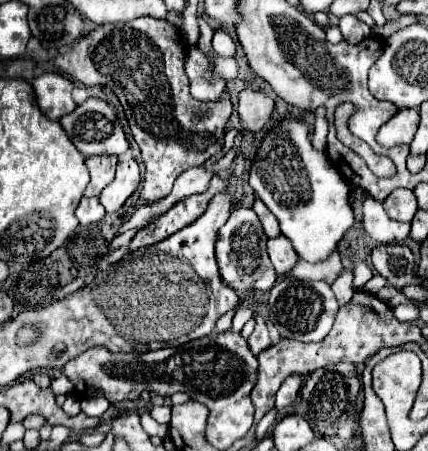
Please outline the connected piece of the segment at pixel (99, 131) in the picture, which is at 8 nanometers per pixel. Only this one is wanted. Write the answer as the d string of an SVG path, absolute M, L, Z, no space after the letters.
M87 98L81 106L77 106L71 114L61 118L61 126L67 132L69 140L75 144L75 148L87 158L87 156L101 156L101 154L123 154L129 144L125 138L125 132L117 120L117 114L111 110L111 106L101 98Z

